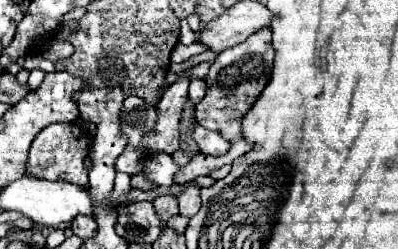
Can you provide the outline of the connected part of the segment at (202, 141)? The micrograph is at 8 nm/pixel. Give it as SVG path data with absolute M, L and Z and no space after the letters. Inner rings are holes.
M195 125L195 143L199 145L199 151L205 153L205 155L213 155L213 157L219 157L219 155L225 155L231 147L231 143L227 139L221 137L221 133L217 131L209 131L201 125Z

